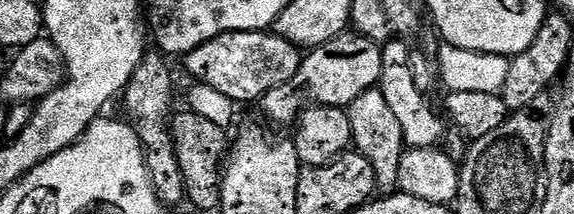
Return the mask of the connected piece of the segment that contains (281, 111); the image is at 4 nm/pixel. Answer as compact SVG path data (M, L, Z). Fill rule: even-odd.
M355 31L339 33L330 43L319 45L301 60L298 75L262 98L264 113L276 125L291 126L305 109L314 105L347 107L358 95L377 88L382 75L382 48Z

